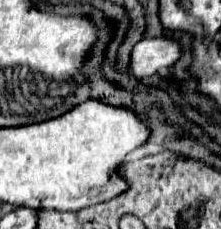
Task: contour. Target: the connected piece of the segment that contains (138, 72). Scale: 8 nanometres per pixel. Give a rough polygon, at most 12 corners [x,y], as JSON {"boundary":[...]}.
{"boundary":[[143,38],[131,52],[137,80],[179,58],[169,38]]}

